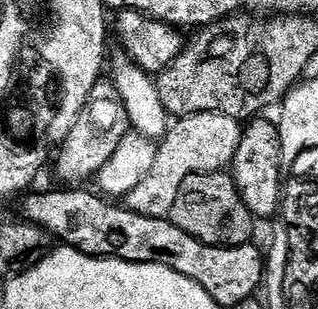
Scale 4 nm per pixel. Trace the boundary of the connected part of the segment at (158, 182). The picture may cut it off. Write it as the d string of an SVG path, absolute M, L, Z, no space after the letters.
M228 111L200 112L180 117L170 123L164 139L157 144L157 153L151 170L135 184L134 189L123 197L124 207L147 218L168 218L171 206L179 194L179 186L189 176L204 172L219 172L228 169L235 158L235 150L241 141L242 125Z

